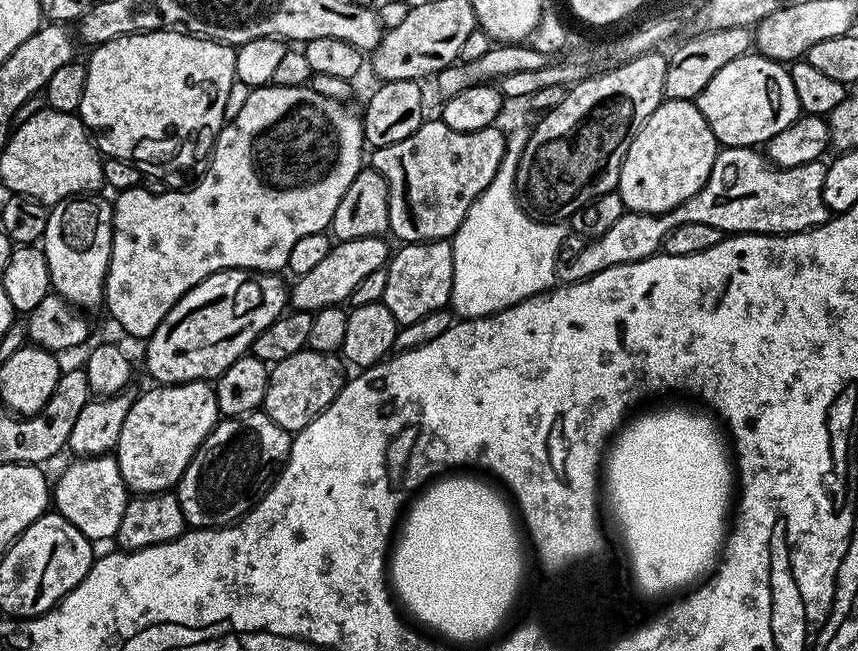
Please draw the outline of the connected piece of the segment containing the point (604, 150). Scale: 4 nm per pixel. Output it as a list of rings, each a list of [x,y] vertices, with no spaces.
[[[646,52],[632,60],[617,63],[617,68],[612,68],[609,72],[600,72],[597,76],[596,73],[589,74],[582,82],[571,85],[565,91],[558,106],[549,108],[539,117],[536,129],[531,129],[522,150],[522,158],[516,171],[516,195],[535,219],[545,222],[567,221],[589,200],[617,191],[622,162],[626,158],[626,150],[630,150],[630,142],[634,142],[646,118],[650,118],[650,114],[654,114],[654,110],[664,100],[668,56],[661,52]]]

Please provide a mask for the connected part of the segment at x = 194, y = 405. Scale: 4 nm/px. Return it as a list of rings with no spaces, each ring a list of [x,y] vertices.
[[[195,380],[185,384],[165,384],[152,386],[149,392],[139,393],[135,397],[130,412],[122,425],[122,434],[118,434],[118,442],[114,455],[118,462],[118,470],[124,479],[124,485],[132,494],[147,494],[149,492],[167,492],[179,484],[190,458],[202,446],[206,434],[221,419],[216,401],[216,389],[207,380]]]

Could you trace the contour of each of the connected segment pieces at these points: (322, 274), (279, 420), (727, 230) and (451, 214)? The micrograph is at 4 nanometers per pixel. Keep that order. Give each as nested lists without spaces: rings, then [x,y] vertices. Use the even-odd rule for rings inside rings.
[[[384,236],[354,238],[333,243],[330,254],[310,274],[299,277],[290,288],[290,304],[293,309],[315,314],[322,308],[335,308],[343,305],[354,294],[354,286],[362,278],[374,274],[374,270],[385,267],[390,259],[390,247]]]
[[[309,347],[283,358],[271,365],[262,411],[289,434],[300,432],[310,426],[310,422],[314,422],[314,418],[318,418],[318,414],[322,414],[322,410],[330,406],[330,402],[334,402],[334,398],[346,383],[346,376],[340,373],[343,368],[346,368],[346,364],[339,355],[316,352]]]
[[[721,147],[714,158],[710,178],[706,178],[706,182],[696,191],[696,195],[691,196],[686,202],[682,202],[668,212],[626,210],[622,218],[618,218],[618,222],[614,222],[614,226],[610,226],[610,230],[606,230],[606,234],[602,234],[598,239],[569,239],[566,247],[558,250],[557,281],[561,285],[577,284],[583,280],[589,280],[602,270],[610,270],[614,266],[622,266],[655,256],[661,251],[666,234],[670,234],[670,230],[678,230],[678,226],[686,226],[686,222],[706,222],[709,226],[718,226],[721,234],[787,234],[817,228],[830,219],[828,207],[822,198],[822,182],[826,182],[826,164],[823,159],[806,162],[806,166],[777,168],[763,151],[755,147]]]
[[[428,118],[410,138],[375,149],[370,164],[388,183],[391,235],[409,244],[452,237],[458,226],[462,226],[470,206],[474,206],[482,190],[498,174],[505,143],[505,133],[495,126],[463,132],[450,130],[439,118]]]

